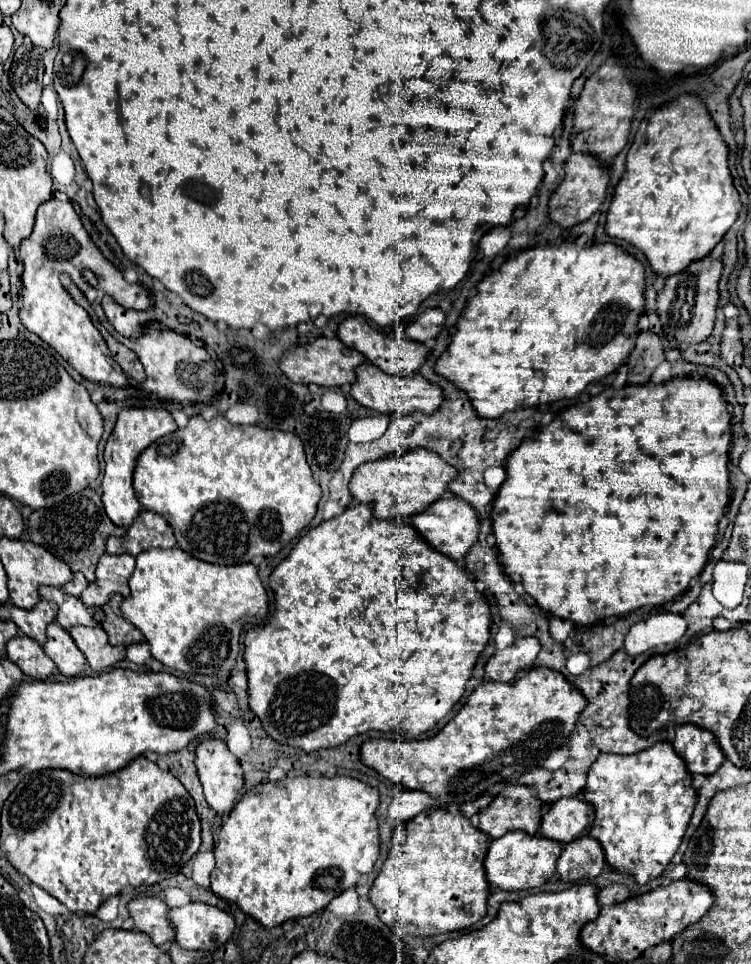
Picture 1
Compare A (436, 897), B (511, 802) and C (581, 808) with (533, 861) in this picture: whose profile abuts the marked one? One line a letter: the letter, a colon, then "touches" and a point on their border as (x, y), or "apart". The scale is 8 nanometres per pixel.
A: touches (484, 866)
B: touches (513, 831)
C: touches (549, 839)

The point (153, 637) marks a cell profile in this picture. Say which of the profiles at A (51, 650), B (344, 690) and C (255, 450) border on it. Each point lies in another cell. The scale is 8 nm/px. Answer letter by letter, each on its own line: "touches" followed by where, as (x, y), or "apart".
A: apart
B: touches (242, 638)
C: touches (207, 561)

